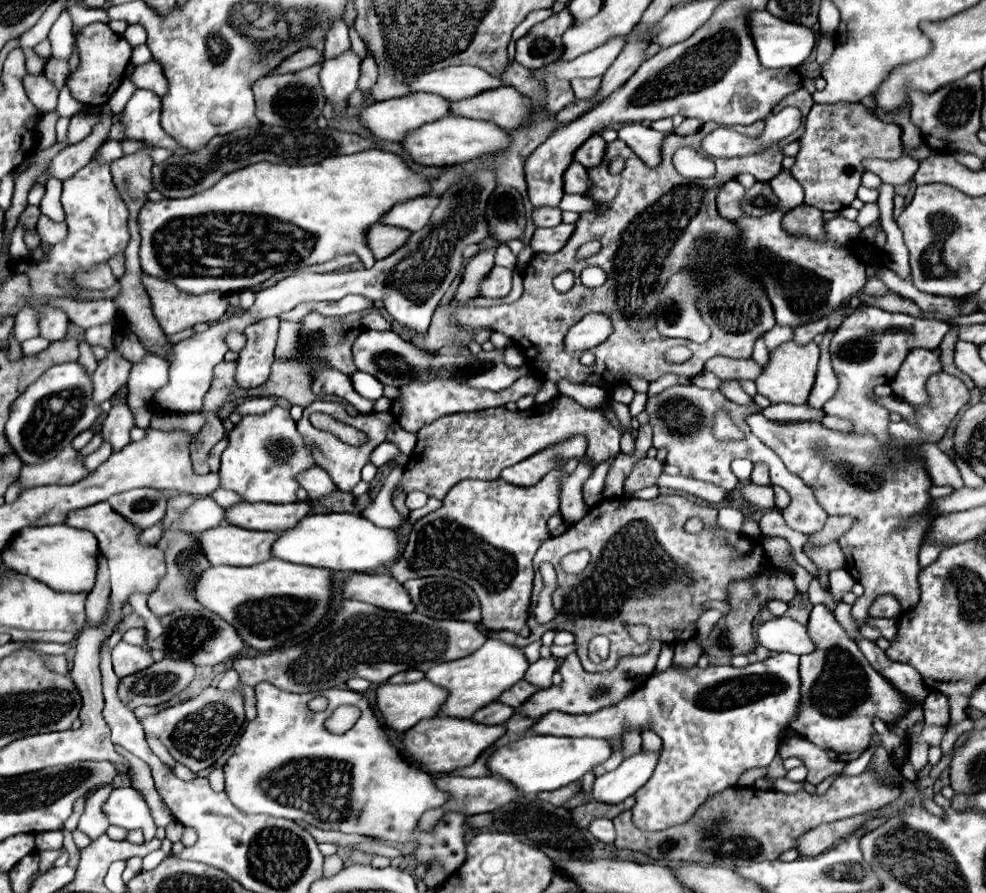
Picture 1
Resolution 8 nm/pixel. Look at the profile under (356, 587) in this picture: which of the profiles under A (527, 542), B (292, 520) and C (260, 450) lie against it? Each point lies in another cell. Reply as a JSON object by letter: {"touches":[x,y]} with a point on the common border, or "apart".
{"A":{"touches":[394,578]},"B":"apart","C":"apart"}

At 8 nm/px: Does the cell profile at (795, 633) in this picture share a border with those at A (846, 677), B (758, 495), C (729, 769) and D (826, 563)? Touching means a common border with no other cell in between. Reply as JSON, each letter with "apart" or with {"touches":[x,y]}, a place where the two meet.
{"A":{"touches":[812,641]},"B":"apart","C":{"touches":[786,652]},"D":"apart"}

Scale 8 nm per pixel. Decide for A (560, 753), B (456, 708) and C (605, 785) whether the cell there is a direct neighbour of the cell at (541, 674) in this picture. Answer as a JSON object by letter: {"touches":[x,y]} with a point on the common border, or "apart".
{"A":"apart","B":{"touches":[526,670]},"C":"apart"}

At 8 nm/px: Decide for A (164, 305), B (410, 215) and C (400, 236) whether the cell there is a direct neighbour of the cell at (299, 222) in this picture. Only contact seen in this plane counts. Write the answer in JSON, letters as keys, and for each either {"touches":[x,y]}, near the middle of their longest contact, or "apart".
{"A":{"touches":[181,289]},"B":{"touches":[402,203]},"C":{"touches":[368,242]}}

